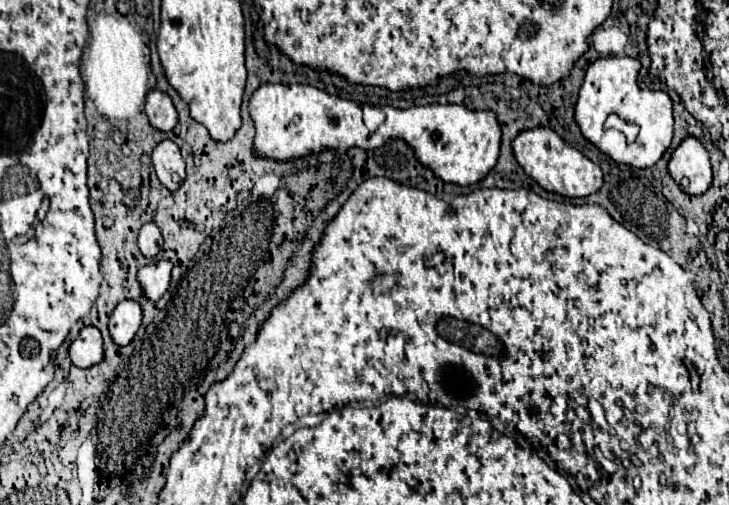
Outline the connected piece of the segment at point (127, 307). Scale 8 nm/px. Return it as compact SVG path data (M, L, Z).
M124 300L116 306L110 316L110 336L118 346L126 346L132 342L134 334L142 324L142 308L138 302Z

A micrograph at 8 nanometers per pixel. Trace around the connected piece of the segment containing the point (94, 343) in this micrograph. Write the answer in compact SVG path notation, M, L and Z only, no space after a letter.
M86 326L70 346L70 360L78 368L92 368L104 360L104 342L100 330Z

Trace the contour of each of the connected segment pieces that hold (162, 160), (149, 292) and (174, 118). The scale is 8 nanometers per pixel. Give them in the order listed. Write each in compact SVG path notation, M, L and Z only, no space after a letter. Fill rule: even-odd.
M162 140L154 152L152 152L152 164L158 174L158 180L168 188L168 190L178 190L180 184L184 182L184 158L180 156L178 144L172 140Z
M160 260L156 264L148 264L138 272L138 282L142 284L144 294L150 300L158 300L170 286L170 274L174 264L170 260Z
M158 88L148 92L146 114L148 114L150 124L162 132L170 132L178 122L178 112L176 112L170 96Z

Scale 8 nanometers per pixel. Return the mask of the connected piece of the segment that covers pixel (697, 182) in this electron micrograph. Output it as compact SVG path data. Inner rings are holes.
M694 136L684 138L668 162L668 172L678 184L682 178L690 180L684 192L704 194L712 184L712 166L708 150Z

